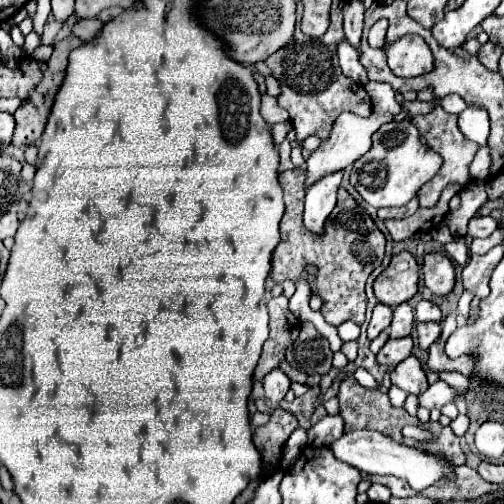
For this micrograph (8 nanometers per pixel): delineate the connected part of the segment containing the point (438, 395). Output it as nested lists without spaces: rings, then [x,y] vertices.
[[[438,381],[430,385],[424,393],[420,393],[418,405],[426,409],[442,409],[446,403],[452,403],[454,397],[458,397],[458,393],[452,387],[448,387],[444,381]]]

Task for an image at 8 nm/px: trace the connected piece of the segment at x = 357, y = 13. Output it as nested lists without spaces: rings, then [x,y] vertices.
[[[350,1],[344,7],[344,33],[348,43],[356,49],[360,47],[362,27],[364,27],[364,5],[360,1]]]

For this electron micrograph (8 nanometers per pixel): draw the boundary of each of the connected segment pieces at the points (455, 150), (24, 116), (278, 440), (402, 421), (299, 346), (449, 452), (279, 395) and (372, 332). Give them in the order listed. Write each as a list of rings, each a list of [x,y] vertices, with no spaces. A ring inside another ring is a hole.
[[[434,107],[432,113],[428,113],[428,115],[416,115],[412,119],[412,123],[418,127],[420,135],[426,139],[428,147],[434,149],[442,157],[442,169],[438,171],[438,175],[432,177],[428,183],[424,183],[424,187],[420,189],[420,207],[434,207],[436,201],[438,201],[438,197],[440,197],[440,193],[442,193],[442,189],[448,183],[460,183],[460,185],[466,187],[472,181],[470,173],[468,173],[468,165],[470,165],[470,161],[474,159],[474,155],[478,151],[478,143],[466,139],[460,133],[460,129],[456,125],[456,119],[458,119],[456,115],[446,113],[442,107]]]
[[[68,37],[60,43],[54,45],[54,51],[52,51],[52,57],[48,61],[48,67],[44,71],[44,77],[42,81],[34,87],[34,91],[30,93],[30,99],[26,105],[22,105],[14,117],[16,117],[16,131],[14,131],[14,139],[12,139],[12,145],[20,145],[20,147],[26,147],[30,143],[38,143],[38,139],[42,137],[42,131],[44,131],[44,125],[48,121],[48,115],[50,115],[50,107],[54,103],[54,97],[56,97],[56,91],[58,87],[62,85],[64,81],[64,73],[66,73],[66,65],[68,65],[68,53],[74,49],[74,47],[80,47],[82,41],[76,39],[76,37]]]
[[[274,409],[270,421],[254,429],[254,445],[262,453],[268,473],[272,473],[272,467],[280,465],[282,447],[294,429],[298,429],[298,421],[284,409]]]
[[[352,375],[346,377],[342,383],[340,383],[340,391],[338,391],[338,401],[340,401],[340,417],[344,419],[344,431],[354,431],[354,429],[374,429],[374,431],[382,431],[384,435],[396,439],[398,443],[404,443],[408,447],[418,447],[420,449],[420,443],[416,441],[408,441],[404,435],[402,435],[402,427],[404,425],[420,425],[420,421],[416,417],[410,417],[406,413],[406,409],[392,409],[390,401],[388,401],[388,395],[378,391],[378,389],[366,389],[362,387]]]
[[[304,321],[298,339],[286,351],[286,361],[308,375],[328,373],[332,367],[332,351],[328,347],[328,339],[322,337],[310,321]]]
[[[428,421],[428,423],[424,423],[424,429],[428,429],[428,431],[432,431],[436,435],[436,443],[424,445],[422,451],[428,451],[432,455],[444,455],[444,457],[452,459],[452,465],[464,465],[466,455],[462,453],[460,445],[458,445],[460,439],[452,433],[450,427],[442,427],[440,423]]]
[[[274,369],[264,377],[264,393],[268,401],[280,403],[288,393],[288,389],[290,389],[290,379],[280,369]]]
[[[378,303],[374,307],[374,313],[372,313],[372,319],[370,319],[370,325],[368,325],[368,339],[374,339],[376,335],[380,335],[392,321],[392,309],[388,305],[382,305]]]

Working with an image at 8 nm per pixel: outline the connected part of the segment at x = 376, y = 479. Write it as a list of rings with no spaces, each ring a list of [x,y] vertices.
[[[362,475],[362,479],[370,481],[370,483],[380,483],[380,485],[386,485],[394,497],[414,497],[414,495],[420,495],[420,491],[414,491],[412,487],[408,487],[408,483],[404,483],[404,479],[396,479],[392,475],[386,475],[386,477],[380,477],[380,475]]]

